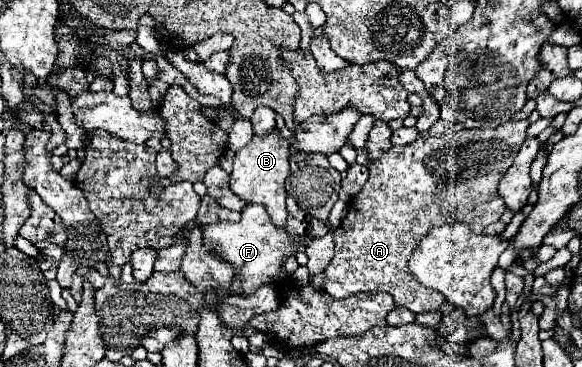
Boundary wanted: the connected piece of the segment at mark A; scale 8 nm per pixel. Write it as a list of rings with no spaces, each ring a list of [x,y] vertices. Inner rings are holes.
[[[511,119],[509,123],[501,123],[501,127],[497,129],[447,129],[439,137],[419,137],[407,145],[393,145],[377,161],[368,160],[365,148],[356,149],[356,162],[367,165],[369,179],[353,197],[347,211],[349,215],[345,215],[345,219],[333,233],[335,255],[325,269],[325,291],[333,299],[345,299],[361,291],[385,291],[395,299],[395,305],[401,305],[413,313],[441,311],[445,297],[423,287],[413,279],[413,275],[409,275],[409,255],[413,253],[417,239],[421,239],[425,233],[429,233],[429,229],[437,225],[459,221],[479,235],[487,225],[499,221],[501,213],[505,211],[505,203],[497,193],[497,185],[505,171],[513,165],[513,159],[527,137],[527,127],[529,119]]]

